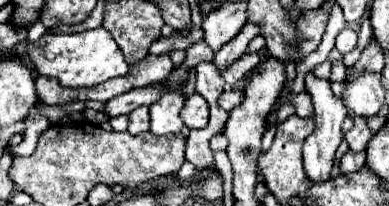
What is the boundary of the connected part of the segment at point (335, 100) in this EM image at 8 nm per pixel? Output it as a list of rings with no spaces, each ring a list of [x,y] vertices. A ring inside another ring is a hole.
[[[313,71],[305,73],[305,91],[311,95],[311,101],[313,101],[313,107],[315,107],[315,123],[317,123],[313,135],[309,135],[305,139],[305,147],[303,147],[305,173],[307,173],[307,177],[311,181],[323,183],[331,175],[331,167],[333,167],[333,161],[335,161],[335,151],[337,151],[337,147],[339,147],[339,143],[343,139],[341,123],[347,117],[347,107],[339,97],[333,95],[329,81],[321,79],[321,77],[315,77]]]

